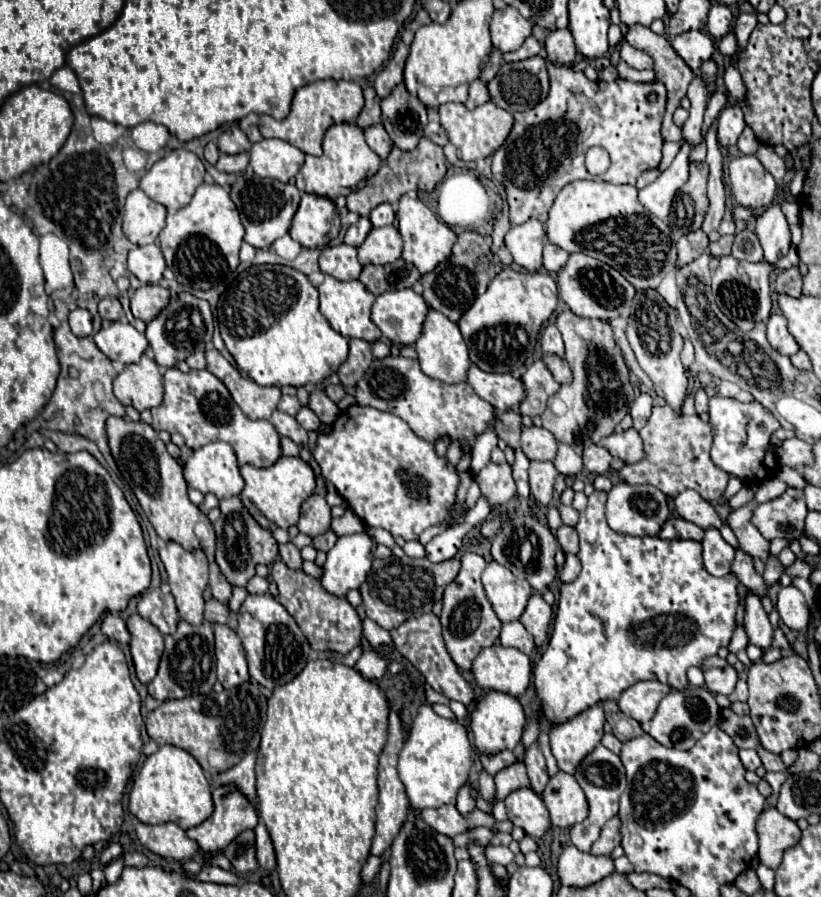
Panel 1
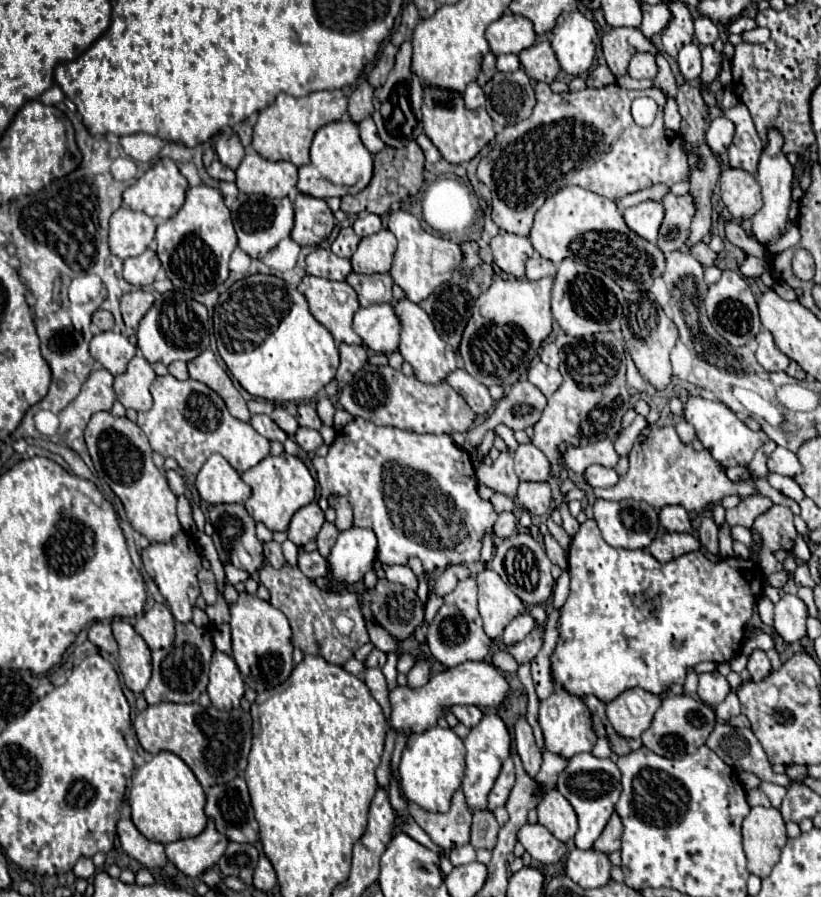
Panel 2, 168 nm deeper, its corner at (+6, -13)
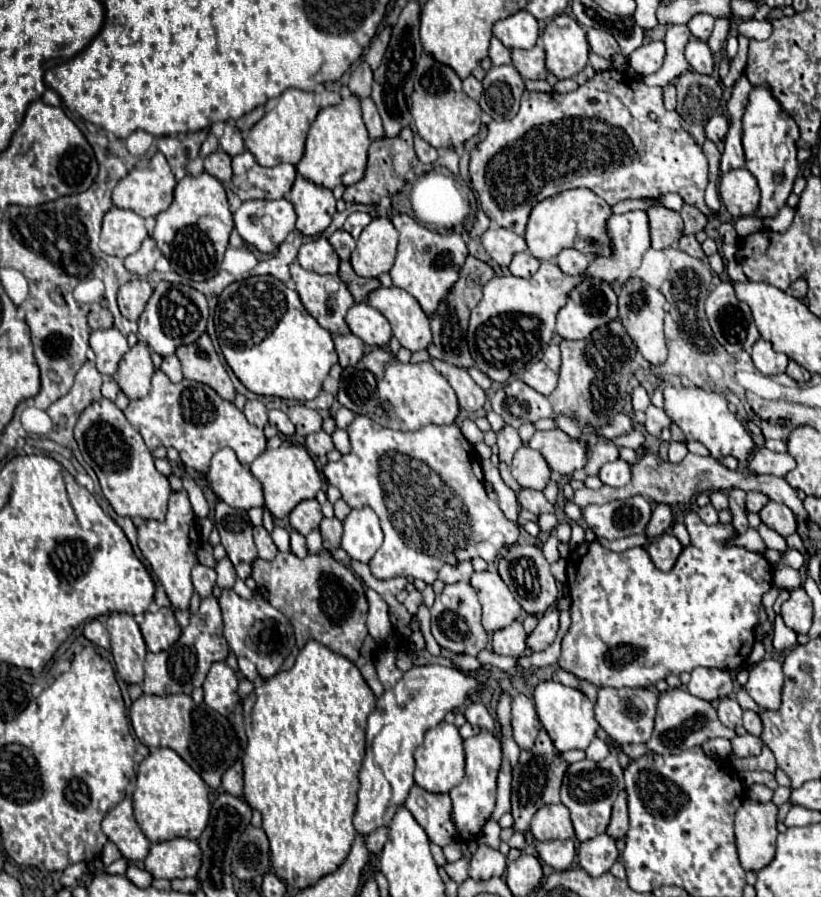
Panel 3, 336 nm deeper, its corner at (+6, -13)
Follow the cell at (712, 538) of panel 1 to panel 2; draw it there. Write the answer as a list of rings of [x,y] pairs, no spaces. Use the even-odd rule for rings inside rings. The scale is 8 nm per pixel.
[[[706,517],[706,519],[702,521],[698,533],[700,533],[700,537],[698,537],[698,539],[700,539],[700,545],[706,547],[708,553],[718,555],[718,525],[714,523],[714,519]]]

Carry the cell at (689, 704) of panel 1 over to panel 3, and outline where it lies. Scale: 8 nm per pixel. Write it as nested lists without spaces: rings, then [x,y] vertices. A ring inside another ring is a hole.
[[[676,687],[676,689],[666,689],[664,693],[660,693],[658,699],[658,713],[656,713],[656,725],[654,725],[654,733],[650,737],[650,741],[646,743],[646,747],[658,755],[672,755],[672,753],[682,753],[684,749],[702,745],[704,741],[712,739],[712,737],[726,737],[732,739],[736,733],[728,727],[724,727],[718,721],[716,709],[704,701],[698,699],[694,695],[690,695],[684,687]]]

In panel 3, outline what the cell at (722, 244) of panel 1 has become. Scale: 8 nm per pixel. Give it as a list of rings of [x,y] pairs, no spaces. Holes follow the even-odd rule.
[[[682,235],[682,239],[678,241],[678,247],[680,247],[684,253],[692,255],[692,257],[698,257],[698,259],[704,259],[704,257],[706,257],[704,251],[700,249],[700,243],[696,241],[694,235]]]

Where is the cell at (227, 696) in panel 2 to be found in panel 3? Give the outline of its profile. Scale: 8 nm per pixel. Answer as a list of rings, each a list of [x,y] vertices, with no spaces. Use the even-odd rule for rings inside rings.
[[[214,663],[202,685],[204,703],[224,717],[232,713],[238,703],[238,677],[226,663]]]

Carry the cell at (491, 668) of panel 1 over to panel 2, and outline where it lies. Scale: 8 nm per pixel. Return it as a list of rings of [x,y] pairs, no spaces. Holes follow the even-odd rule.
[[[466,661],[456,669],[446,669],[432,677],[422,689],[398,687],[390,693],[392,703],[392,721],[390,725],[396,731],[420,733],[436,725],[440,711],[452,705],[476,705],[476,707],[498,707],[510,691],[506,677],[488,661]]]

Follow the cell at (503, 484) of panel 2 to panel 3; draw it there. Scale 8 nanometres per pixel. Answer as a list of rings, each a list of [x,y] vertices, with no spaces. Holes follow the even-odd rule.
[[[504,425],[498,433],[496,433],[496,437],[498,437],[498,449],[500,449],[500,461],[506,461],[506,463],[510,463],[512,461],[512,455],[514,455],[514,451],[518,449],[518,447],[522,447],[522,441],[520,441],[520,435],[518,435],[518,431],[514,429],[514,427],[510,427],[510,425]]]

